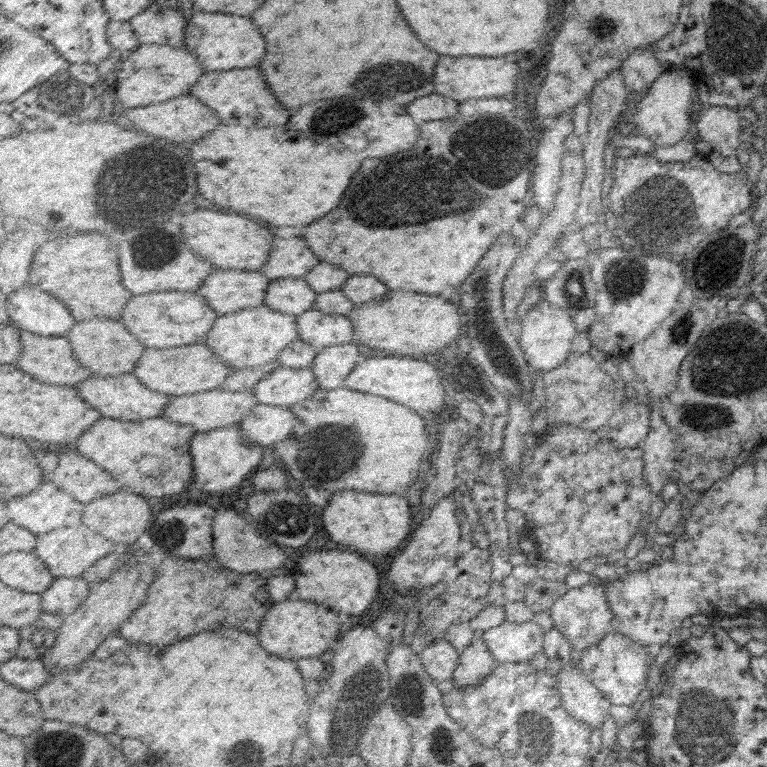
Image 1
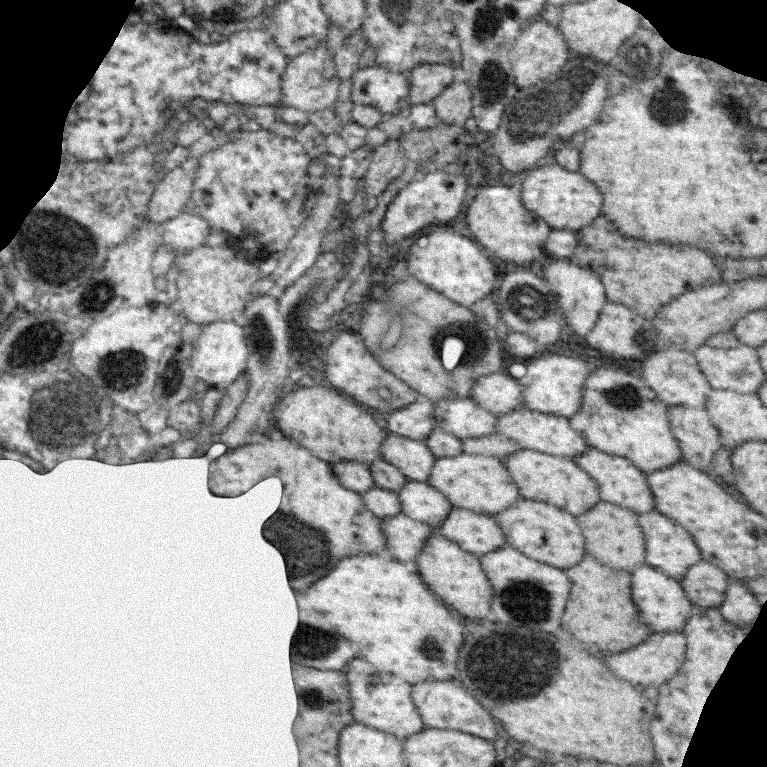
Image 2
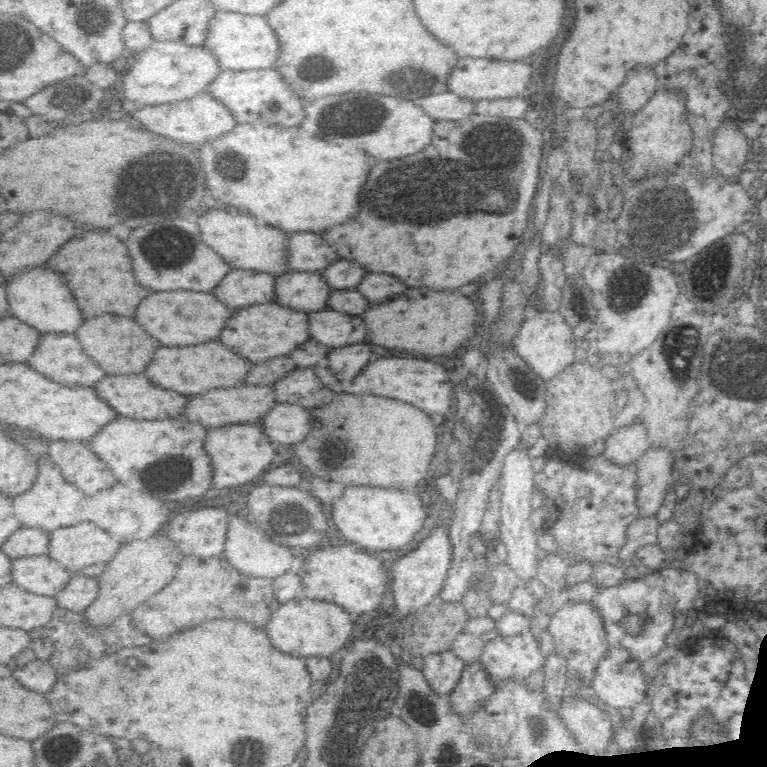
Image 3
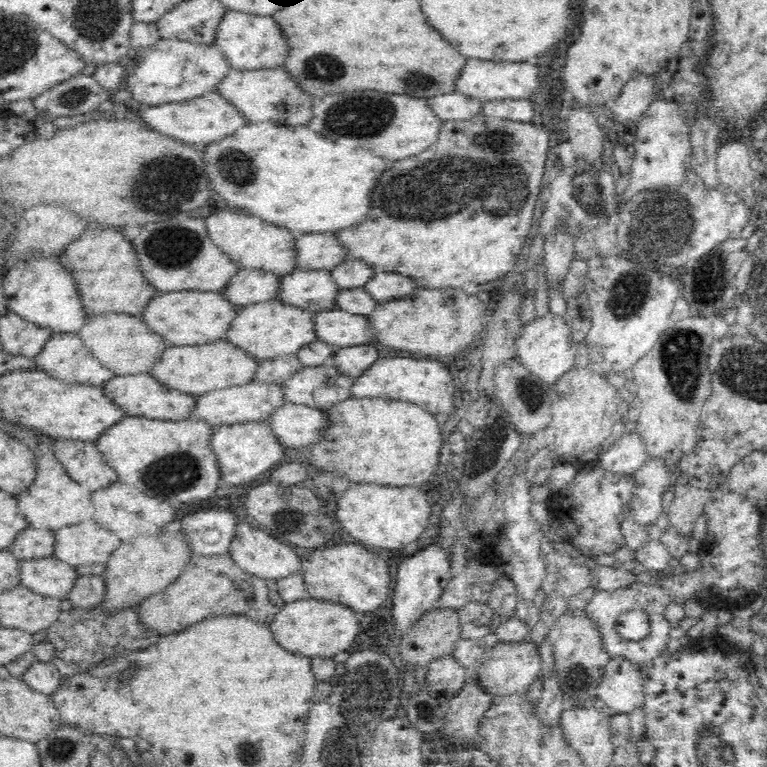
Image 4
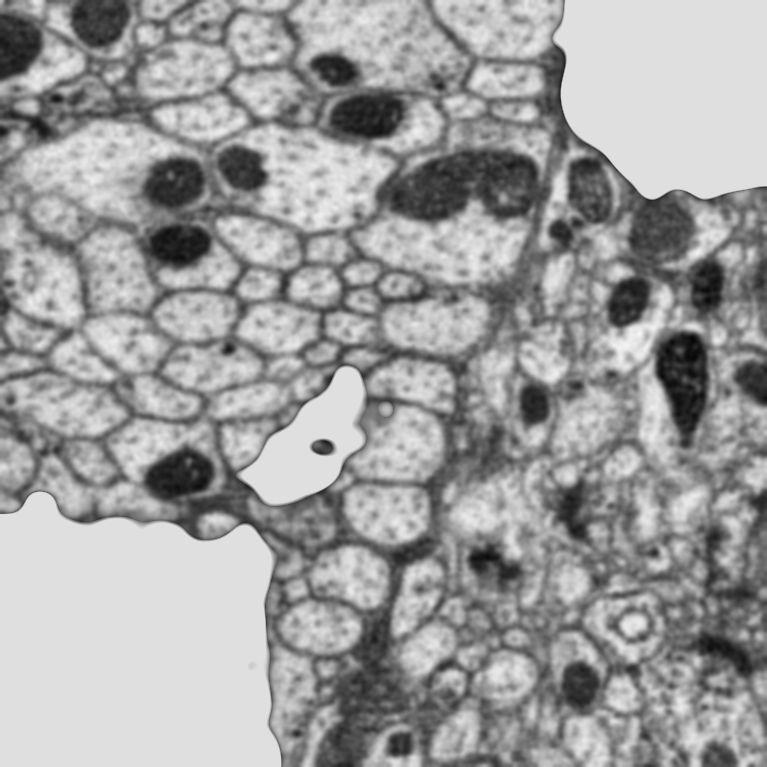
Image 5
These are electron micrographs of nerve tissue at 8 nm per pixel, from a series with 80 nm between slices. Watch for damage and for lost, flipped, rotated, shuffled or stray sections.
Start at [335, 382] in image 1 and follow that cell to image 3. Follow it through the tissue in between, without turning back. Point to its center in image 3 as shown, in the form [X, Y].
[347, 363]

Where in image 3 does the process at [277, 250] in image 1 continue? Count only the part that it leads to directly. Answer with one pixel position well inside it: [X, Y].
[309, 252]

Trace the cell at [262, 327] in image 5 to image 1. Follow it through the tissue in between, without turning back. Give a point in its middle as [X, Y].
[252, 337]

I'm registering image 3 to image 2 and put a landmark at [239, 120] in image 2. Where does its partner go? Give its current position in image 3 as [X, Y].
[628, 559]

